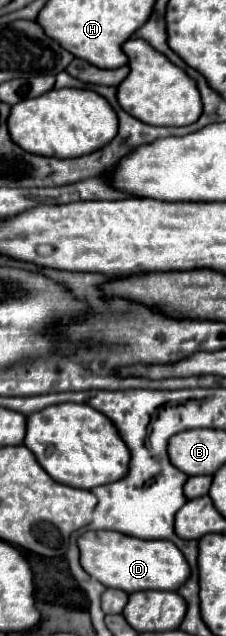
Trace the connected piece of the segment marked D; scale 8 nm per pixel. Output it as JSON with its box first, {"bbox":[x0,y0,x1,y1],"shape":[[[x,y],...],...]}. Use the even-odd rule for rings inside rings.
{"bbox":[79,531,191,593],"shape":[[[85,531],[79,537],[79,549],[81,549],[81,565],[85,567],[85,571],[91,577],[101,581],[107,588],[123,589],[127,593],[153,589],[177,591],[191,575],[185,555],[171,541],[145,541],[145,539],[129,537],[129,535],[117,533],[117,531]]]}

